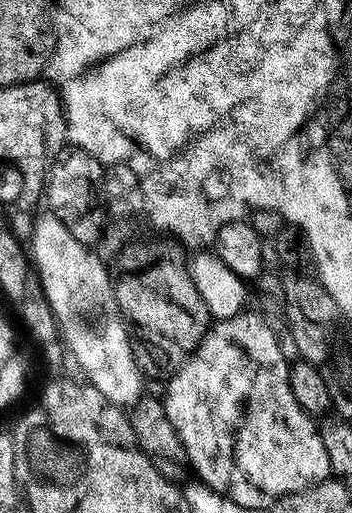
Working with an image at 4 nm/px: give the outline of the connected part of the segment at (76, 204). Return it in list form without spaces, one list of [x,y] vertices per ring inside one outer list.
[[[64,147],[55,157],[48,171],[45,186],[46,208],[54,217],[61,219],[65,231],[77,239],[77,243],[88,247],[103,233],[109,222],[107,206],[103,204],[103,175],[105,166],[89,151]]]

